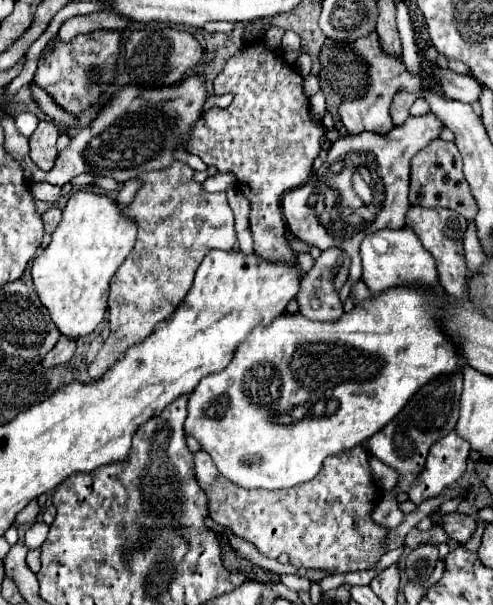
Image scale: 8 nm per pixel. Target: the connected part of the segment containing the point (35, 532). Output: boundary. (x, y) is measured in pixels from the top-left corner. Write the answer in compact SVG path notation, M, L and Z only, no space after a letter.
M36 522L28 528L26 532L26 538L24 538L24 544L32 550L32 548L38 548L44 540L46 540L46 534L48 534L48 526L44 522Z

